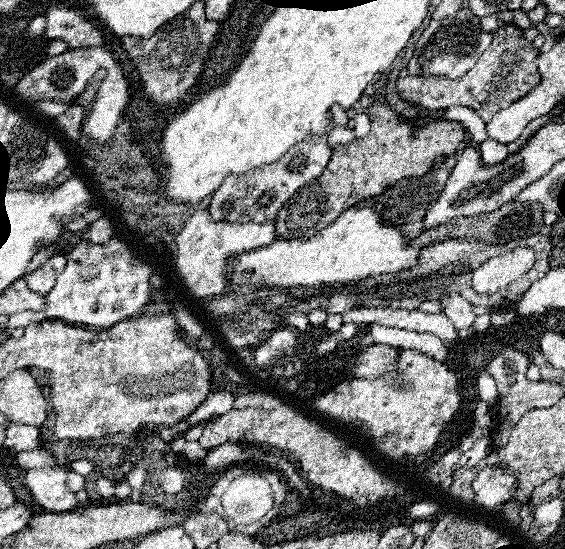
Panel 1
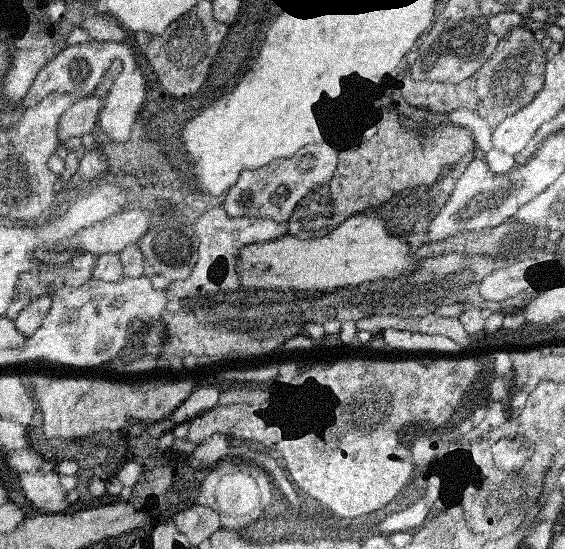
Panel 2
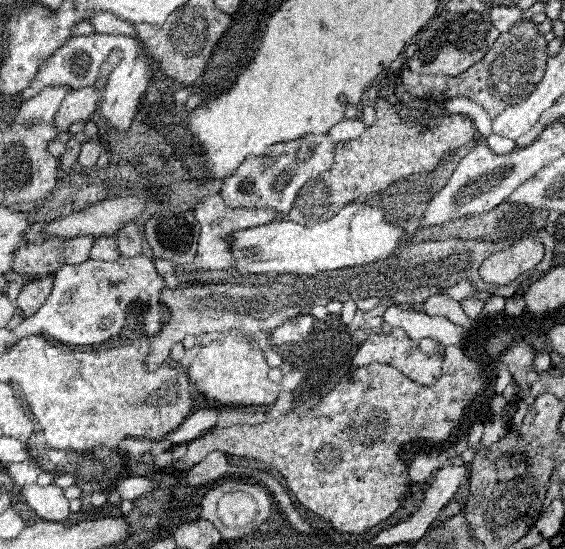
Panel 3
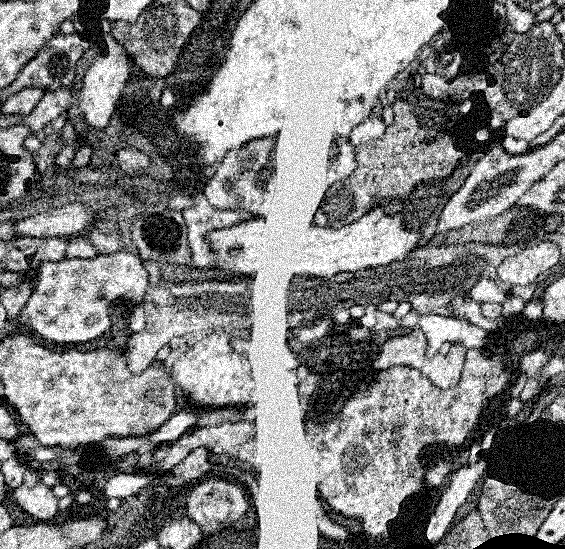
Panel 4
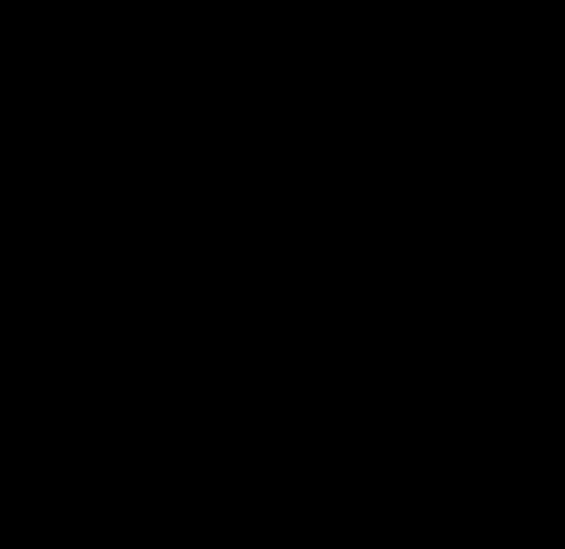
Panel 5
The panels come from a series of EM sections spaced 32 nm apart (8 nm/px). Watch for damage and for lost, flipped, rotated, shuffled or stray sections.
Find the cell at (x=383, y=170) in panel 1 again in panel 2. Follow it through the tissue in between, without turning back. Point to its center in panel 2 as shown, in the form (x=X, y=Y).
(x=397, y=160)

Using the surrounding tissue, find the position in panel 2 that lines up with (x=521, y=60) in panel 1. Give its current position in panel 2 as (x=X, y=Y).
(x=526, y=62)

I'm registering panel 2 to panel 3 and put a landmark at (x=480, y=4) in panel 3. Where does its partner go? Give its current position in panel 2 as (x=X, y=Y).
(x=480, y=10)

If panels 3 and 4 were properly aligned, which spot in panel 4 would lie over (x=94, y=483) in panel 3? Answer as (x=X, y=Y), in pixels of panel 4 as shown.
(x=80, y=482)

